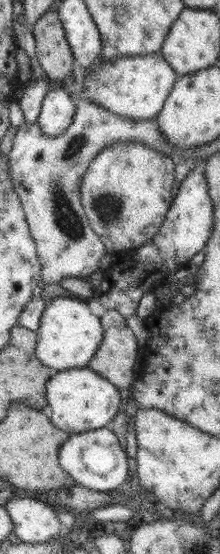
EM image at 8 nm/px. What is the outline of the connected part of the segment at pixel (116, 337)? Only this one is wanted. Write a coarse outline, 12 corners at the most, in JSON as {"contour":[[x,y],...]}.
{"contour":[[107,310],[88,369],[131,388],[138,348],[123,317]]}

